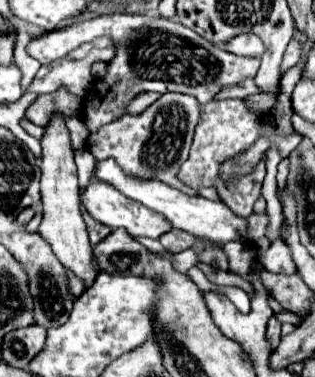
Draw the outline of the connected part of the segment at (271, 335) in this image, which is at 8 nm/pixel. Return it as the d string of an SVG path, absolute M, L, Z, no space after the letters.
M270 317L266 328L266 339L272 343L272 349L278 347L281 340L281 323L276 317Z

